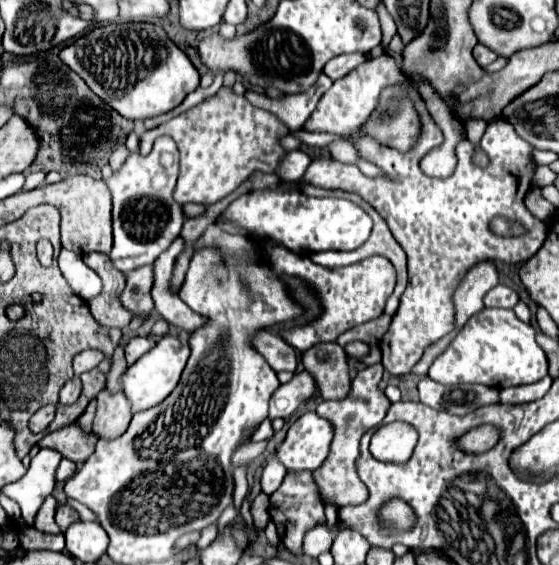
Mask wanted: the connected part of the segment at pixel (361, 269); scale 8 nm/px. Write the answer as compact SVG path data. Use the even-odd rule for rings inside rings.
M275 246L271 250L269 262L277 274L301 276L303 280L307 280L317 290L317 294L321 296L321 302L325 306L321 318L317 318L315 322L305 324L305 326L295 326L295 328L283 332L283 338L301 352L309 350L311 346L315 346L319 342L335 342L339 334L351 330L353 326L381 316L385 302L395 288L395 268L387 258L378 255L361 260L357 264L351 264L351 266L341 266L341 268L329 270L321 264L311 262L307 256L299 256L283 246Z

